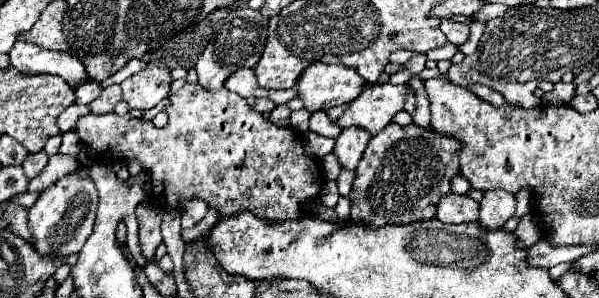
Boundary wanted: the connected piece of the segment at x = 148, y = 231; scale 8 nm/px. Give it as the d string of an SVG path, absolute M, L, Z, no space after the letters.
M142 202L136 208L136 218L140 224L140 250L146 262L154 262L154 254L158 244L162 242L160 236L160 222L162 222L162 210L154 208L148 202Z

